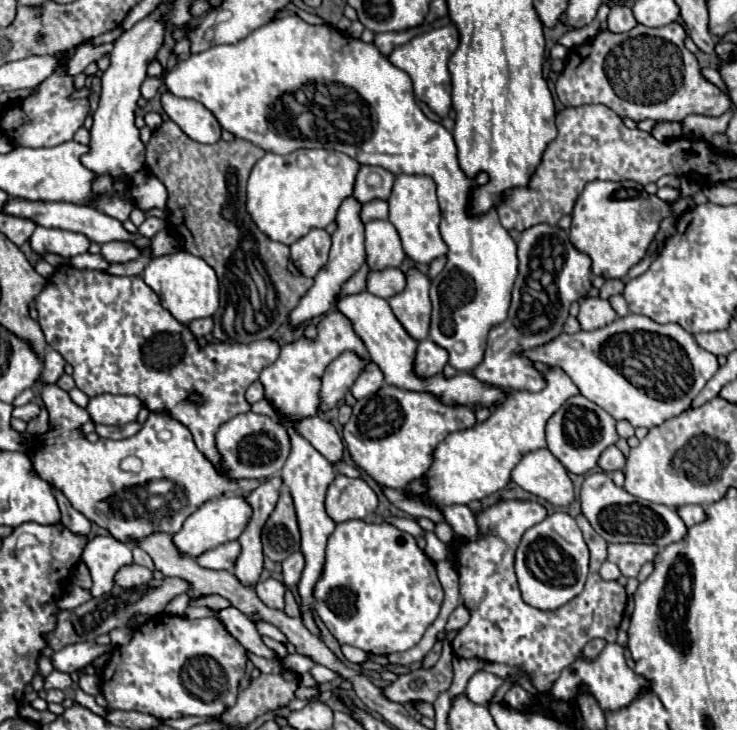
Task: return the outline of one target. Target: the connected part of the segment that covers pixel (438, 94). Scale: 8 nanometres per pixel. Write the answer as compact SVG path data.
M447 24L441 28L433 28L429 32L417 34L407 44L397 46L387 58L393 66L409 74L409 78L413 80L415 96L419 100L423 100L433 112L449 112L451 110L451 76L447 70L447 62L449 62L449 56L457 50L457 46L459 46L459 30L457 26Z

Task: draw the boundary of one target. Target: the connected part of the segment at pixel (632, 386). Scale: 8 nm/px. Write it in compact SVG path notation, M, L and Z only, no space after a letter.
M635 314L617 318L615 322L593 332L583 332L583 330L577 334L561 332L551 342L531 350L523 350L519 354L533 362L543 362L547 366L563 368L585 398L601 406L615 420L629 420L635 428L637 426L653 428L685 412L691 400L701 392L701 388L719 368L717 358L711 352L699 348L699 344L695 344L693 334L683 330L679 324L657 324L647 316L635 316Z

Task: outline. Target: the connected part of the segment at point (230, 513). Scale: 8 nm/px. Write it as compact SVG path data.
M223 494L215 500L207 500L207 504L199 506L183 524L181 532L177 532L173 536L173 542L175 546L185 554L185 556L199 556L201 552L205 550L211 550L211 548L217 548L219 544L225 544L225 542L231 542L231 540L237 540L241 536L241 532L247 528L249 520L251 520L251 514L253 514L253 508L251 504L247 502L245 496L235 496L235 494Z

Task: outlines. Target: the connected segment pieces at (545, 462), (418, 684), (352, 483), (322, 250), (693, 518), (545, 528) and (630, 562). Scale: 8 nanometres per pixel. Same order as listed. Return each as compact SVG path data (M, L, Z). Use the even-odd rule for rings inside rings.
M547 448L523 454L511 472L511 480L555 506L569 506L575 498L567 470Z
M439 660L429 670L413 670L407 676L399 676L395 682L383 688L383 696L391 702L435 702L441 692L451 686L453 668L449 660Z
M339 474L327 490L325 508L327 508L327 514L337 524L353 518L363 520L375 512L377 494L371 490L371 486L365 480L347 478Z
M313 228L303 238L291 244L291 258L303 276L315 276L327 262L329 246L331 234L321 228Z
M681 506L681 508L677 508L677 514L685 522L685 526L693 526L693 524L699 524L705 520L705 512L701 506Z
M555 512L531 526L517 548L515 572L523 600L533 608L557 610L579 596L589 572L589 548L577 522L565 512Z
M609 544L609 558L619 566L621 574L631 578L637 576L641 566L653 560L657 548L653 544Z

